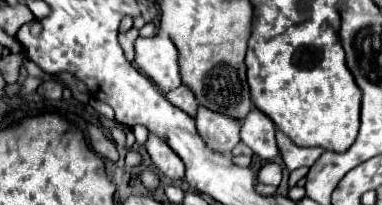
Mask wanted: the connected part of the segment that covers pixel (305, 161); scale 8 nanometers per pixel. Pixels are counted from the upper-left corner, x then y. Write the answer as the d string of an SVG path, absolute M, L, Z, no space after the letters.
M276 131L276 143L278 143L280 155L282 155L282 159L284 159L284 163L286 163L286 167L290 171L294 171L294 169L298 169L302 165L310 167L324 153L324 149L320 149L320 147L298 147L296 143L292 143L280 131Z

